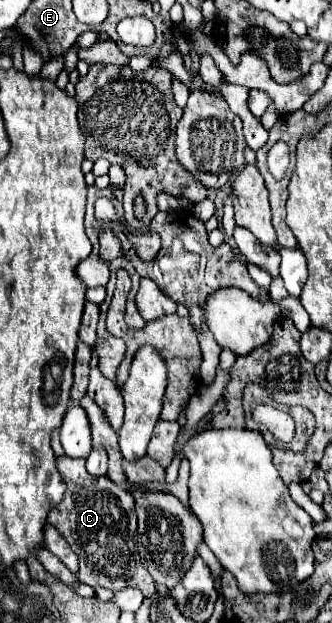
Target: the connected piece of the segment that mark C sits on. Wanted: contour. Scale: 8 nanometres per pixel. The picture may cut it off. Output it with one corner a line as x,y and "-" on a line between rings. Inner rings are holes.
61,456
57,458
57,470
67,484
67,490
63,500
51,508
47,520
63,534
73,552
79,556
79,582
93,588
103,586
113,592
127,586
137,586
147,598
155,594
155,582
143,568
137,552
137,516
133,494
115,486
115,482
107,476
91,478
85,470
83,458

